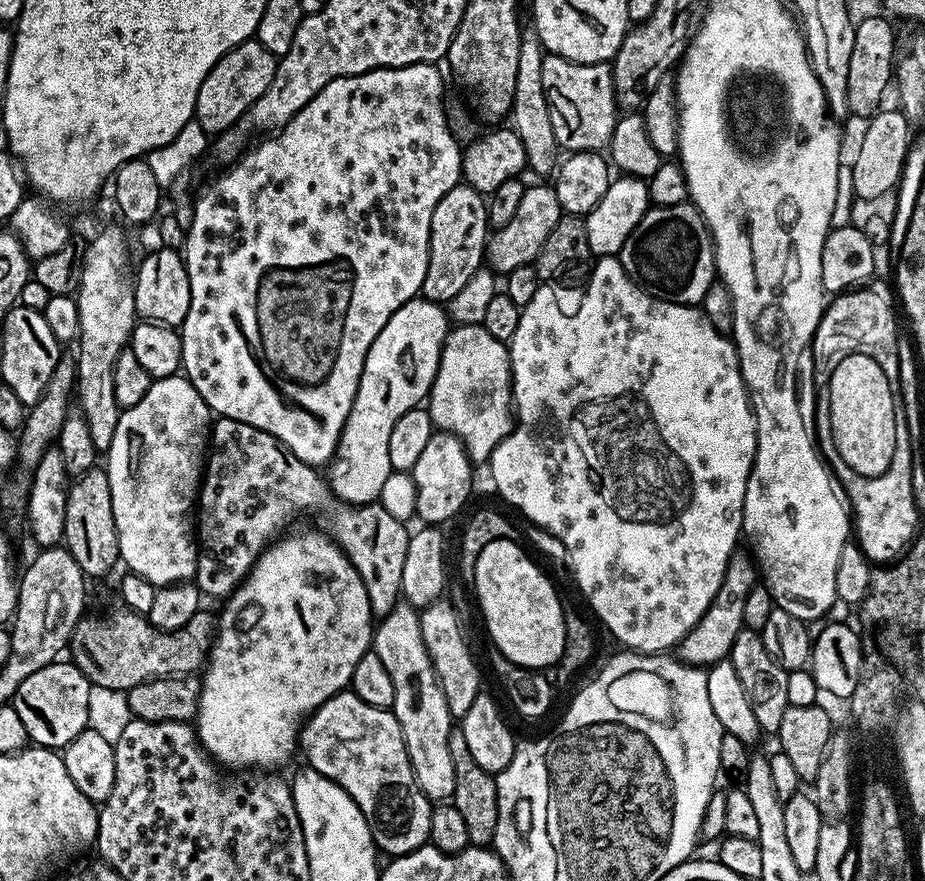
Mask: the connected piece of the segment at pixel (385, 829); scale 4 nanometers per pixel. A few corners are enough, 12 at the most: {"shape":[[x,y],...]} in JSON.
{"shape":[[334,694],[304,721],[307,767],[342,786],[385,857],[429,843],[391,710]]}

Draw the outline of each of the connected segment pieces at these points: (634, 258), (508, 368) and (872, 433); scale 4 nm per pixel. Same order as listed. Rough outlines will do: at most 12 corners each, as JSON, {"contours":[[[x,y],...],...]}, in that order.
{"contours":[[[691,202],[649,207],[618,259],[642,290],[699,306],[718,276]],[[481,325],[444,340],[426,407],[487,462],[512,433],[509,345]],[[866,354],[841,356],[832,424],[844,460],[892,456],[892,391]]]}

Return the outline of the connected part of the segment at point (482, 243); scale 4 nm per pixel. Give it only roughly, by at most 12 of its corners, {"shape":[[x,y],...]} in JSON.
{"shape":[[458,183],[434,206],[423,299],[447,302],[486,260],[488,205]]}

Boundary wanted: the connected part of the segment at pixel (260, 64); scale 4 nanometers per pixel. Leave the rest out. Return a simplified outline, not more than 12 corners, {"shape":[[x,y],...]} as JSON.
{"shape":[[259,40],[229,50],[206,74],[194,120],[231,128],[262,98],[278,60]]}

